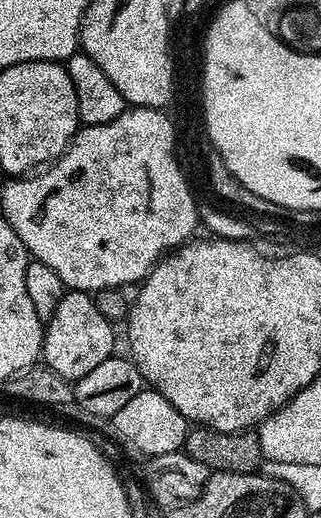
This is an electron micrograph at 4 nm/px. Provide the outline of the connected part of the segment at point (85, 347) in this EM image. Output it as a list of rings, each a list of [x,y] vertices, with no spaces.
[[[69,290],[59,300],[59,308],[44,323],[43,362],[66,380],[76,380],[87,376],[91,368],[103,364],[114,353],[114,323],[107,321],[95,308],[93,294],[83,290]]]

